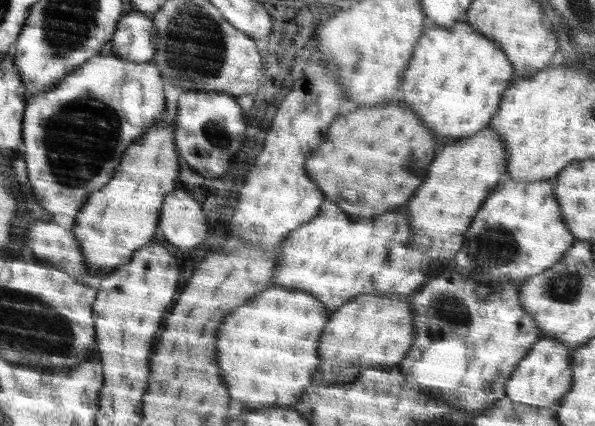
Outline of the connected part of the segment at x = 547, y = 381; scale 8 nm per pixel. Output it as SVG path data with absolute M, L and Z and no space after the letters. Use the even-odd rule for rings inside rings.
M547 335L539 339L528 355L516 367L506 387L506 397L518 404L548 408L560 402L572 389L572 350Z

